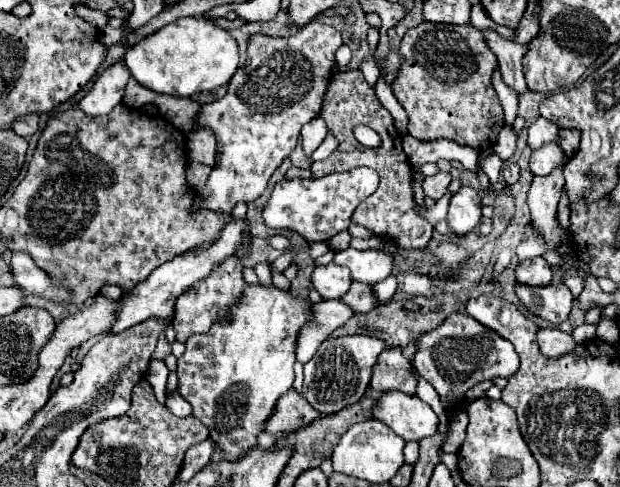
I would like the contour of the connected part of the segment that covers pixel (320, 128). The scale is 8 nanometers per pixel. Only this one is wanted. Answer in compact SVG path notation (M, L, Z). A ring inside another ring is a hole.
M318 116L314 120L310 120L304 128L302 128L302 144L304 144L304 152L310 156L312 154L312 146L318 146L320 138L326 138L326 124L324 120Z

